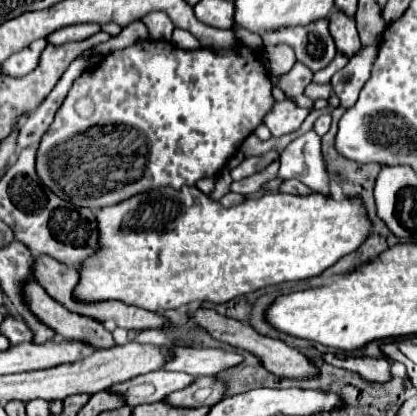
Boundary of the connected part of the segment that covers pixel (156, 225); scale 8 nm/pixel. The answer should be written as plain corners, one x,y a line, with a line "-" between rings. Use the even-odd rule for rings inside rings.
157,187
155,191
145,191
143,195
133,195
131,199
125,199
123,203
111,205
111,207
103,207
95,211
97,217
97,227
99,227
99,251
95,257
85,259
79,267
81,279
73,291
73,299
77,301
121,301
127,305
135,305
135,307
143,307
147,311
157,313
159,309
167,311
167,309
179,309
185,303
191,301
211,301
211,303
227,303
239,295
247,295
253,293
257,289
269,287
269,285
279,285
285,281
301,281
301,279
309,279
309,277
317,277
321,275
325,269
329,269
331,265
335,265
335,261
339,261
343,255
353,253
355,249
359,249
359,245
367,239
369,233
369,219
365,213
365,207
361,205
361,201
355,199
343,199
343,201
335,201
331,197
323,197
317,193
299,197
299,195
287,195
287,193
267,193
259,199
245,199
239,205
233,207
223,207
219,201
213,201
209,195
201,193
197,187
181,187
179,191
171,189
171,187

